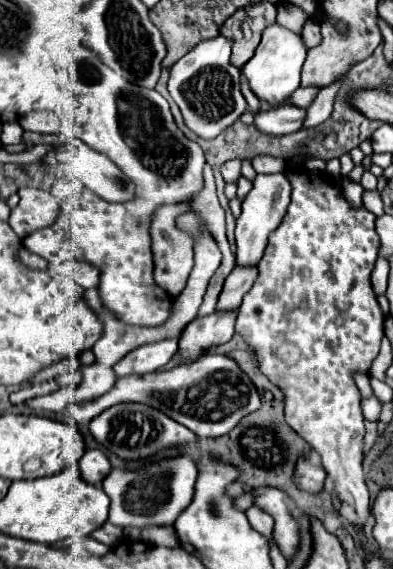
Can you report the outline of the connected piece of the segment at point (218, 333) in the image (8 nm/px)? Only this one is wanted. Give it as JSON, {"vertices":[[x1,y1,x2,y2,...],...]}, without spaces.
{"vertices":[[237,310,213,312,211,316,195,318,179,340,179,354,185,360,197,360,201,356,201,350,229,342,235,334,235,320]]}

